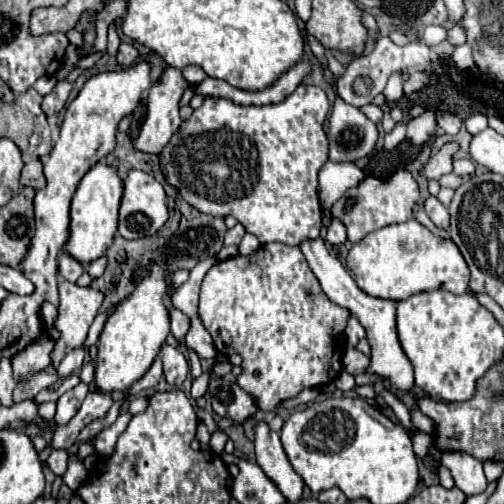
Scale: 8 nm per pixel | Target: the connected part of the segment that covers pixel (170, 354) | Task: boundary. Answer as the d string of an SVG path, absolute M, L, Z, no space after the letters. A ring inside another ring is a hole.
M164 345L160 351L160 357L164 361L164 379L170 385L182 385L188 377L188 371L190 371L188 361L182 355L182 351L172 345Z

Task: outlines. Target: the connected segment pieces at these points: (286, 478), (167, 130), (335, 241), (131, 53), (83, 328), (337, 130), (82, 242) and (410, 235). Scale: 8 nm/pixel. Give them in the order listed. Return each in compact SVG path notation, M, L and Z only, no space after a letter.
M260 421L254 427L254 447L256 447L256 463L262 467L262 471L278 485L282 495L296 503L302 499L302 477L290 467L290 461L286 459L286 453L280 443L280 435L270 431L268 423Z
M166 67L162 71L162 75L158 77L158 81L150 87L150 93L148 93L148 113L146 113L146 121L140 129L140 135L138 139L134 141L134 147L144 151L144 153L160 153L162 147L170 141L170 137L174 135L174 131L178 131L182 119L178 115L180 111L180 97L182 93L186 91L186 85L188 81L184 79L182 71L180 69L174 69L174 67Z
M332 217L332 223L328 225L328 235L326 235L326 239L328 239L328 243L332 243L332 245L340 245L340 243L346 241L346 227L344 227L344 223L342 223L340 219Z
M120 43L118 53L116 53L116 61L118 61L122 67L130 67L130 65L134 65L136 59L138 59L136 47L130 45L130 43Z
M64 279L58 283L58 293L60 305L54 327L60 331L60 337L54 341L54 349L50 353L54 369L66 357L66 353L84 345L88 329L104 299L100 291L92 287L78 287L76 283L66 283Z
M336 97L328 121L328 159L334 163L354 163L368 157L378 141L376 123L360 109Z
M96 163L80 181L70 207L70 237L64 251L82 265L102 257L114 239L118 227L118 203L122 199L122 179L118 171L106 163Z
M416 219L382 227L362 241L354 243L348 251L346 265L354 275L356 285L370 297L402 301L422 291L444 289L454 295L468 291L470 269L460 249L450 241L434 235Z

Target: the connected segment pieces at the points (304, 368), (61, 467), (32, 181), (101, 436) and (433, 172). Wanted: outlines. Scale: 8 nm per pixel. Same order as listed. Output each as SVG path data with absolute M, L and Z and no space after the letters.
M266 243L248 257L238 255L216 263L206 273L200 287L198 317L212 335L218 353L238 353L242 357L244 373L238 375L236 383L244 391L258 397L258 407L262 411L278 409L280 401L296 397L306 387L328 385L342 371L344 327L350 313L326 297L298 245L292 247L284 243Z
M54 449L48 457L48 467L56 473L62 475L66 471L68 461L68 453L64 449Z
M30 159L30 161L24 163L20 183L24 187L32 187L36 191L46 185L46 179L44 179L44 173L42 173L42 163L38 159Z
M124 411L124 413L118 415L118 419L116 419L110 427L102 429L102 431L96 435L94 447L96 447L98 457L108 457L108 455L112 453L112 449L114 449L114 445L116 445L116 439L120 437L120 433L124 433L124 429L126 429L126 425L128 425L130 419L132 419L132 415L130 415L128 411Z
M446 143L438 153L434 153L426 165L422 165L420 173L430 181L430 179L440 179L442 175L452 171L452 157L458 151L456 143Z

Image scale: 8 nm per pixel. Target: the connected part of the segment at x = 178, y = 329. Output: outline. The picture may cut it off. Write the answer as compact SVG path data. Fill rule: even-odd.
M170 307L170 321L172 321L172 335L180 341L186 337L190 329L190 319L176 307Z

